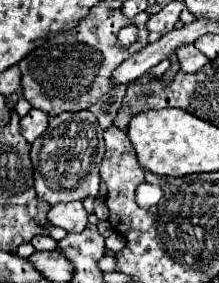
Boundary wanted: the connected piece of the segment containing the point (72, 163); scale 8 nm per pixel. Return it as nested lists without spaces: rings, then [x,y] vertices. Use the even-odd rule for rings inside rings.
[[[89,110],[65,112],[49,120],[49,130],[31,146],[37,200],[47,204],[99,198],[99,164],[105,156],[103,130]]]

